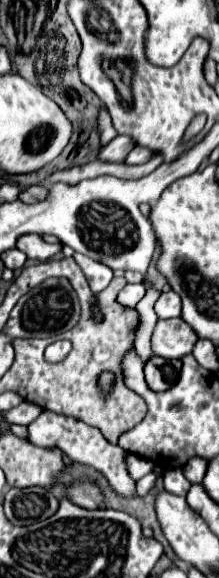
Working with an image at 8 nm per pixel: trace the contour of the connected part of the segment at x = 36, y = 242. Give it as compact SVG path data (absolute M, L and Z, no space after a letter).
M22 235L16 243L16 247L20 251L24 251L28 255L28 259L34 259L34 261L48 261L52 259L56 253L62 251L62 245L56 243L56 245L50 245L46 243L40 235Z

